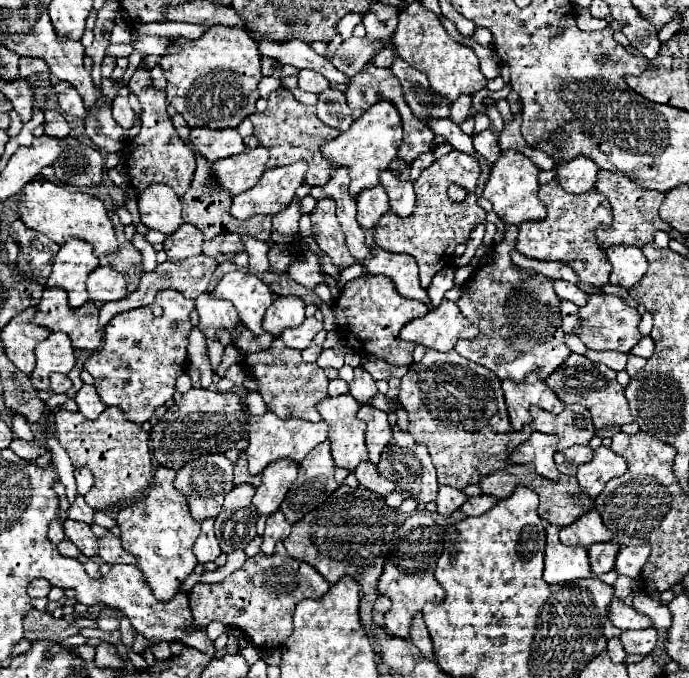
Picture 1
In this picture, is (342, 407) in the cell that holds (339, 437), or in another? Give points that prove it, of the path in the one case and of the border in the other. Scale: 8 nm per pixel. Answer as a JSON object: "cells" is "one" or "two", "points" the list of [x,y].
{"cells":"one","points":[[340,422]]}

